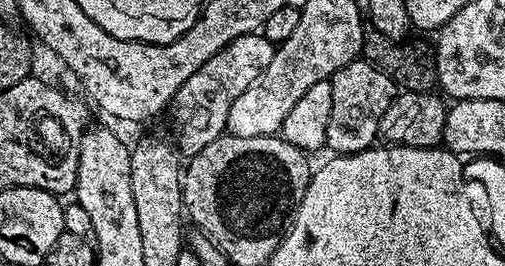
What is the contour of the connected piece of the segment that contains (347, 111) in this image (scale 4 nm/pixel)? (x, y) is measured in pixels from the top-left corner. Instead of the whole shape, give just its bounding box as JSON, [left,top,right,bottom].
[325,58,398,156]

